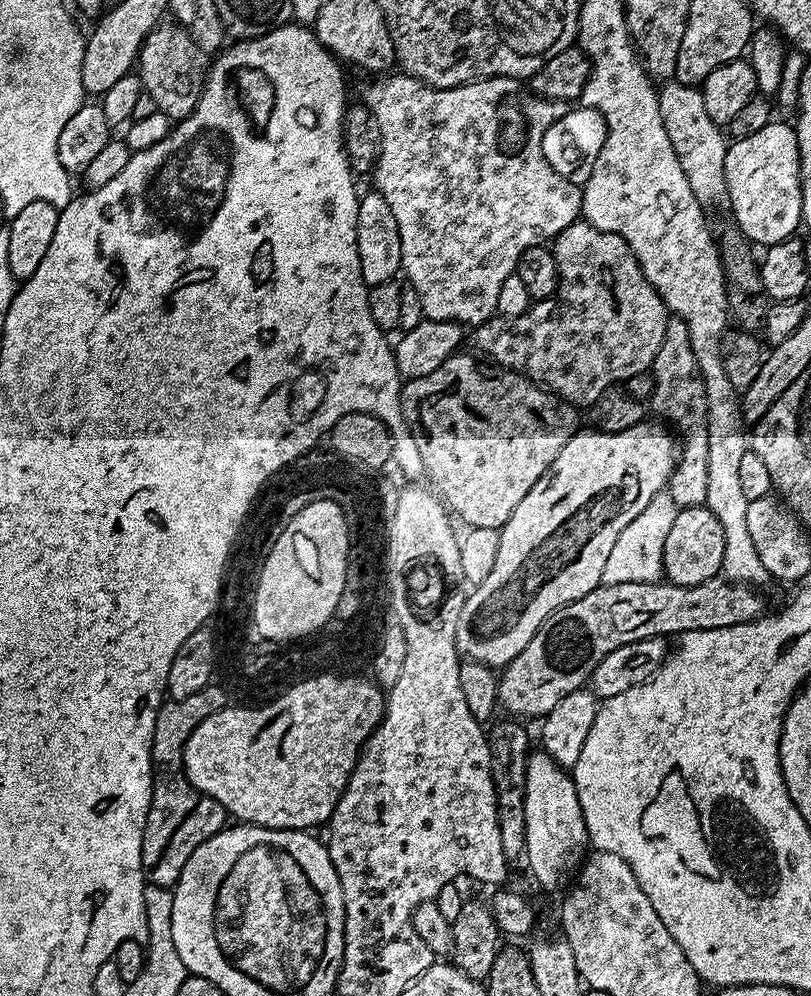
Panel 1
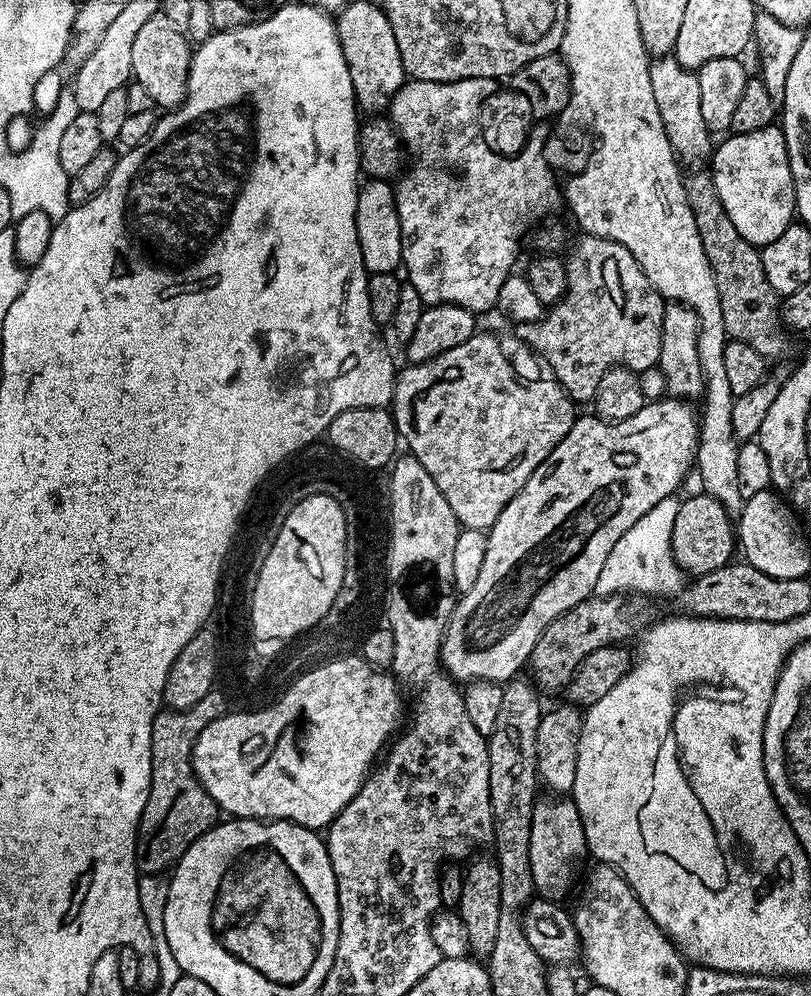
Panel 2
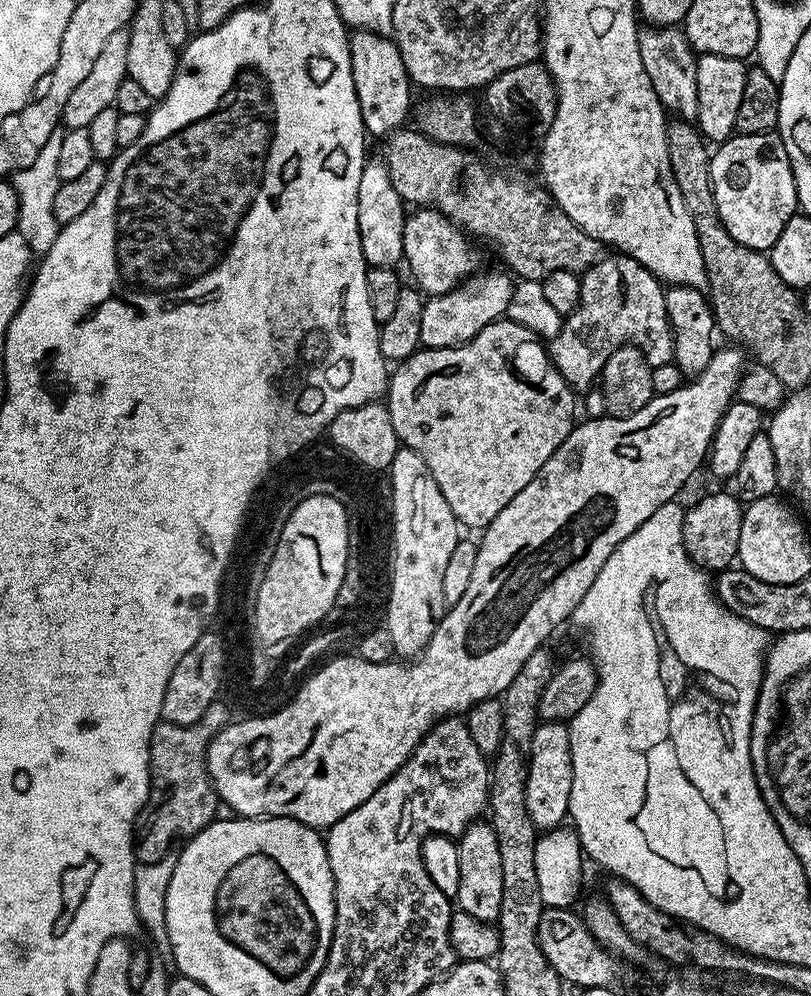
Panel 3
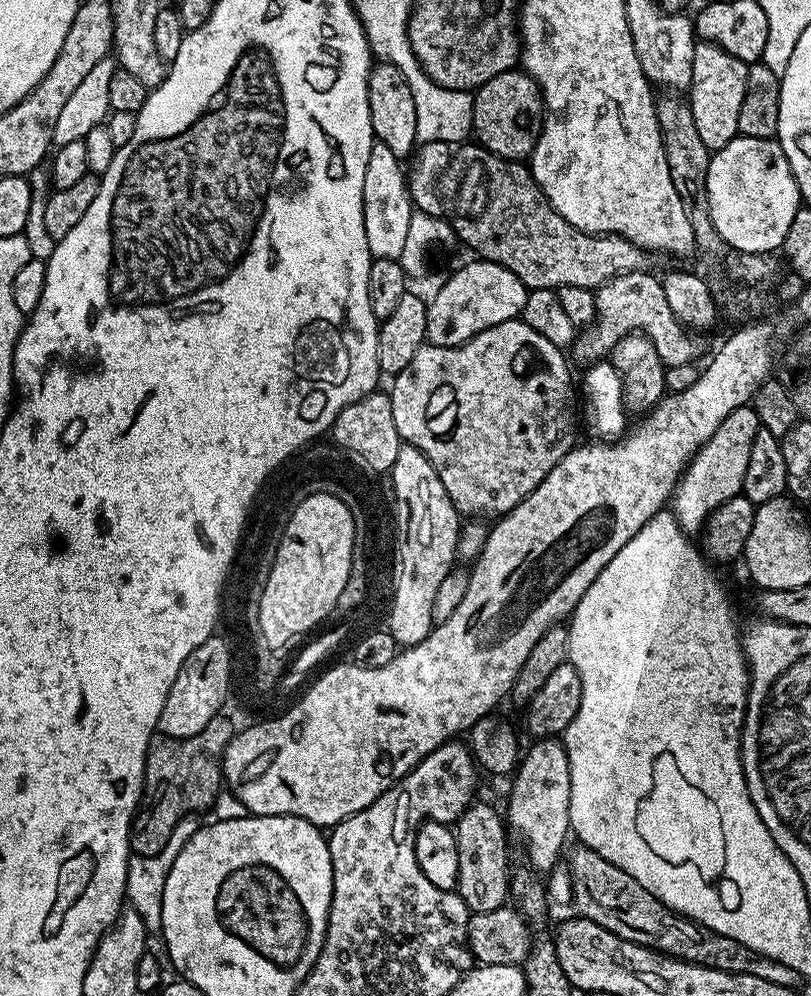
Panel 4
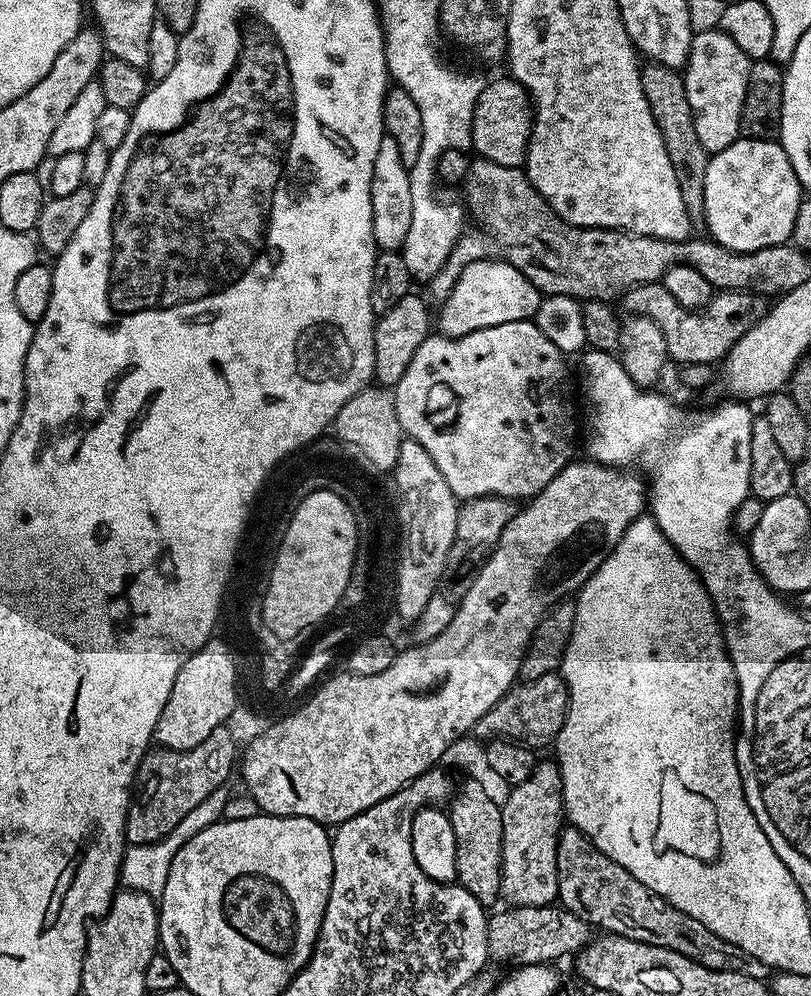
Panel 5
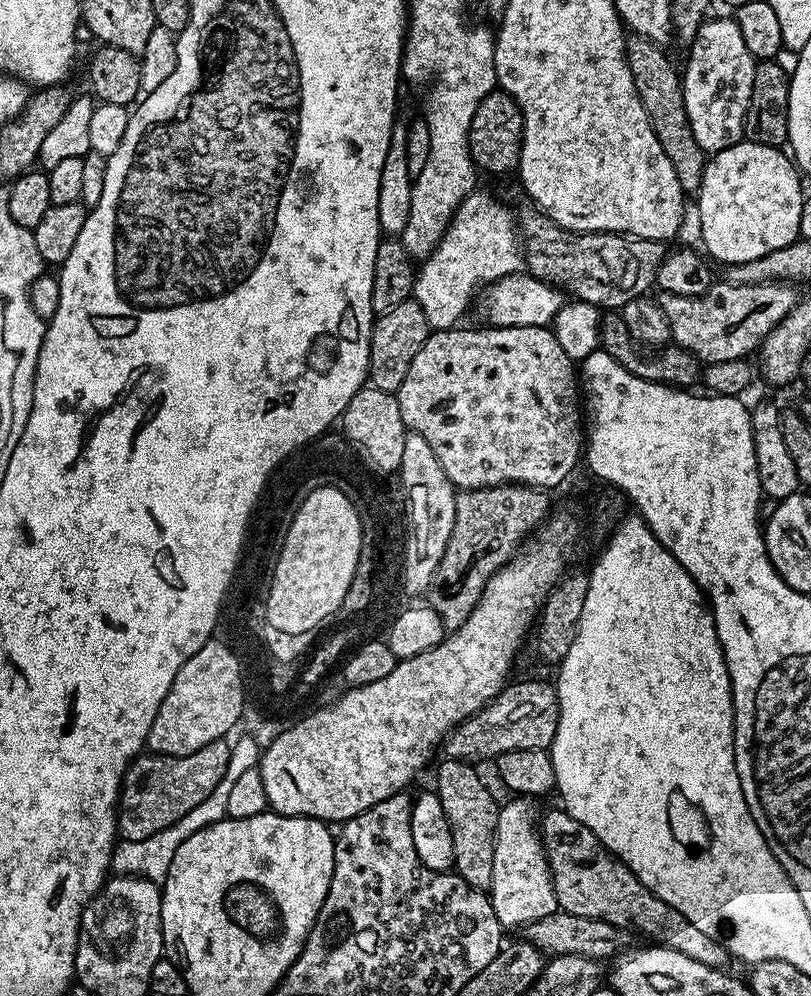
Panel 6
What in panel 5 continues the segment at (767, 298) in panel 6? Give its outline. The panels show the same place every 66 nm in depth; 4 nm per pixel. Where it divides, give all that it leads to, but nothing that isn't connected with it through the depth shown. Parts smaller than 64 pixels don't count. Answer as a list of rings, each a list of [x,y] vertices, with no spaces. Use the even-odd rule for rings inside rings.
[[[663,282],[654,284],[643,284],[637,288],[632,288],[624,293],[622,303],[629,309],[627,310],[634,316],[645,316],[654,322],[658,322],[658,330],[662,330],[662,338],[666,340],[666,351],[669,361],[683,366],[690,363],[710,363],[715,365],[723,361],[724,357],[754,326],[764,317],[766,311],[766,300],[763,296],[758,296],[754,292],[726,292],[717,291],[713,295],[712,301],[705,308],[689,310],[683,308],[666,290]]]

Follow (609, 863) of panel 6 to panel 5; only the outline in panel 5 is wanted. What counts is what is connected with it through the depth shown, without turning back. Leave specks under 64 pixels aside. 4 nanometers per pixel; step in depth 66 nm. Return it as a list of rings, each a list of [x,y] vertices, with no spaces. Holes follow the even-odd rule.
[[[571,826],[561,827],[560,839],[556,842],[556,873],[559,903],[566,911],[572,911],[578,918],[585,920],[593,929],[674,950],[707,969],[734,970],[759,980],[769,977],[768,965],[752,954],[746,954],[733,943],[718,938],[708,927],[702,926],[698,918],[682,914],[682,910],[642,886],[642,882],[638,882],[630,870],[606,858],[598,846],[594,846],[588,837]]]

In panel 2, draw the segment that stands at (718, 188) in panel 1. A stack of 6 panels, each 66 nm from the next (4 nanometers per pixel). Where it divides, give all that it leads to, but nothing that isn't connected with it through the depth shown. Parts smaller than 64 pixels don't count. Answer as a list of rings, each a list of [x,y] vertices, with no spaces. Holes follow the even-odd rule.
[[[672,54],[653,59],[648,68],[654,102],[658,102],[658,114],[662,118],[666,138],[676,154],[677,161],[684,166],[703,165],[700,163],[704,159],[705,163],[713,155],[714,136],[708,131],[706,121],[702,119],[702,98],[698,95],[697,73],[691,68],[683,68]]]

